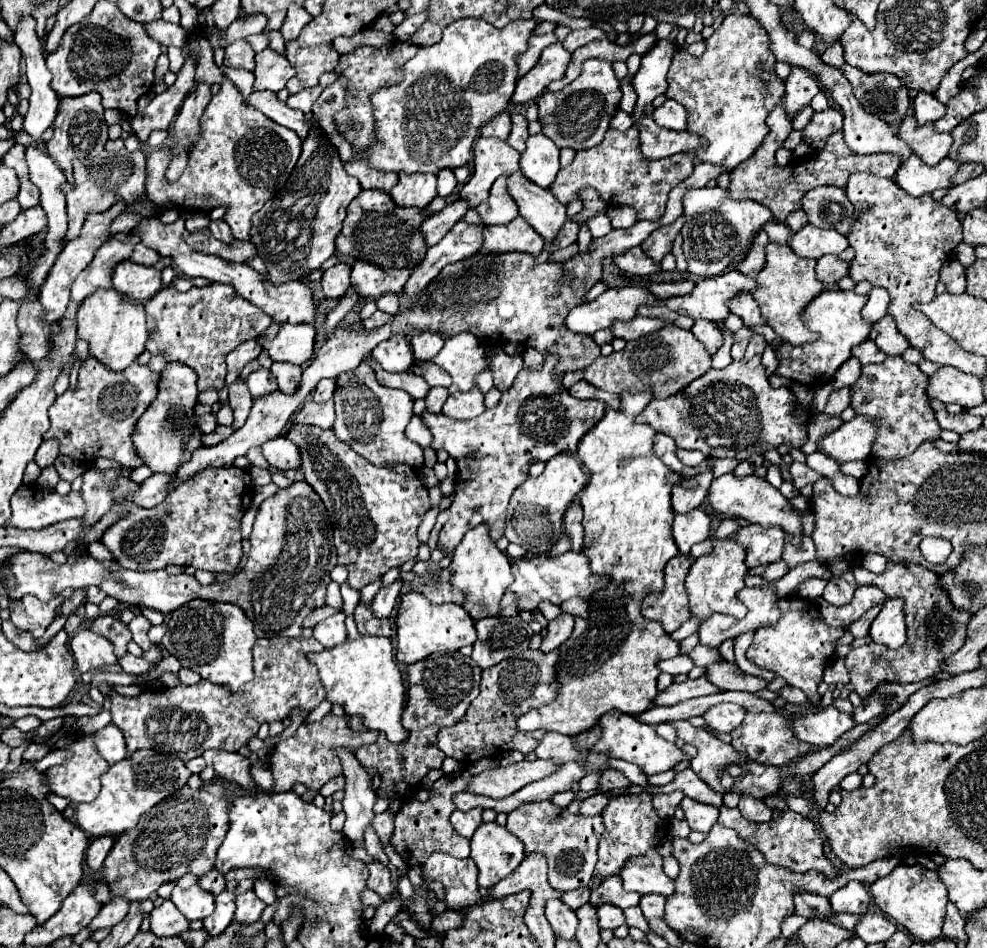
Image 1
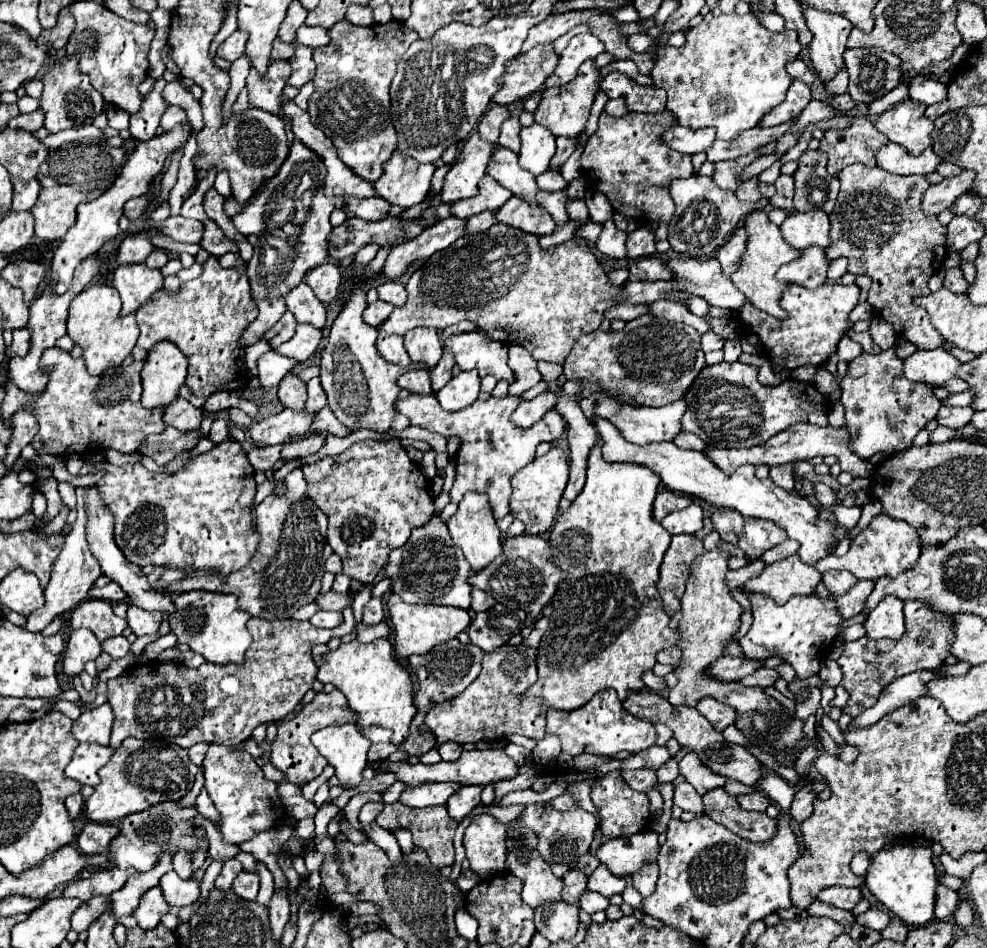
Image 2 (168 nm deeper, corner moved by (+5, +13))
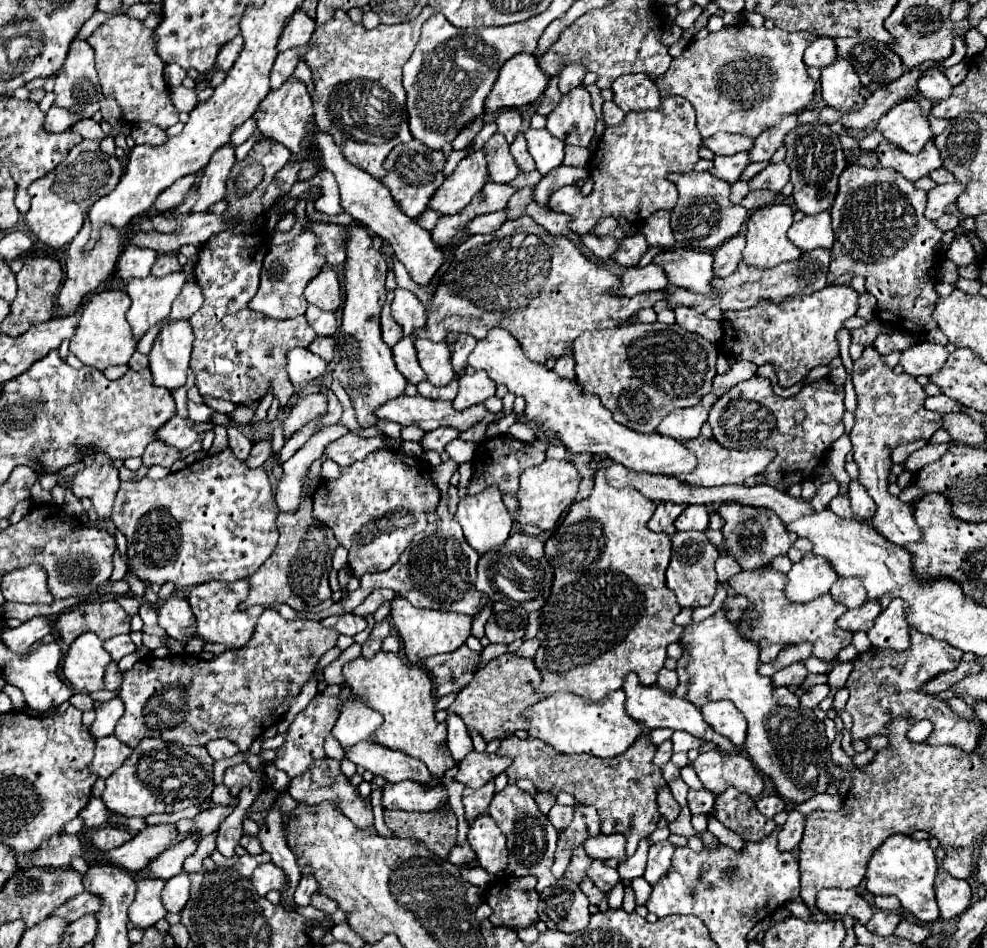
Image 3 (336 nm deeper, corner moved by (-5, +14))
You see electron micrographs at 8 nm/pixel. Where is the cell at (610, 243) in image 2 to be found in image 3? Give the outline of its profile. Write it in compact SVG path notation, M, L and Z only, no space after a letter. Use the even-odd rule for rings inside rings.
M582 235L582 245L590 251L590 253L594 253L596 257L600 257L600 259L610 259L614 253L616 253L616 249L618 249L618 245L620 245L620 241L616 241L614 237L596 237L596 235Z

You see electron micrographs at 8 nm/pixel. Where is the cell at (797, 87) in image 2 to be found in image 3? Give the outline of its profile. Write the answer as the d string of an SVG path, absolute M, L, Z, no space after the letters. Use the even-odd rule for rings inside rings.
M796 111L796 113L790 113L790 115L784 115L778 119L776 125L768 127L766 131L762 131L756 139L754 139L754 147L750 151L750 157L752 161L764 161L764 159L770 159L776 149L782 145L784 137L788 131L792 131L798 123L798 115L802 111Z

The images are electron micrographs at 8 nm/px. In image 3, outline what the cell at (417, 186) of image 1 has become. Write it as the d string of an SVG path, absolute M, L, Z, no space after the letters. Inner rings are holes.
M412 139L410 143L400 143L392 149L392 153L388 155L386 163L386 177L382 177L380 181L384 181L384 185L388 185L392 197L396 197L396 203L400 205L400 209L404 209L404 213L412 219L420 217L426 207L428 201L432 199L432 195L436 193L436 189L442 185L444 175L442 175L442 167L446 163L442 151L434 151L428 149L424 143Z

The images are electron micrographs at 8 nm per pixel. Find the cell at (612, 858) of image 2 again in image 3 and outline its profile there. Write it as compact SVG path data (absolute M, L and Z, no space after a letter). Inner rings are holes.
M600 833L598 837L592 837L584 843L584 849L588 855L592 855L594 859L600 859L600 861L608 861L608 859L616 859L618 863L620 861L626 861L628 855L626 855L626 841L624 841L624 835L604 835Z

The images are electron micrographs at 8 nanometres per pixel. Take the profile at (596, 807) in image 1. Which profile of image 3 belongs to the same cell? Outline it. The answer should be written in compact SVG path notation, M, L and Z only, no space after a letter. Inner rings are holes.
M554 805L552 809L550 809L550 813L548 813L548 819L552 821L552 825L560 831L560 829L564 829L566 825L570 825L570 821L572 821L572 817L574 817L574 807L572 805Z

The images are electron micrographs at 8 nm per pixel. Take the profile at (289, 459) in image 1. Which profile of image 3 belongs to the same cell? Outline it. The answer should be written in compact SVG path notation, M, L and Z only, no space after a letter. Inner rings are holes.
M344 435L332 443L326 445L326 457L330 457L332 461L336 461L342 467L352 465L354 461L362 461L368 453L372 453L372 449L380 449L386 447L384 437L358 437L358 435Z

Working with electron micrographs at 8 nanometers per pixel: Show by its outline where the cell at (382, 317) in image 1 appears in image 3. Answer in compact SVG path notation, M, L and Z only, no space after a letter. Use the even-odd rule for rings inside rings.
M387 291L384 307L382 307L382 337L390 347L402 337L402 327L396 323L396 319L392 317L392 311L390 311L390 303L393 298L394 292Z

